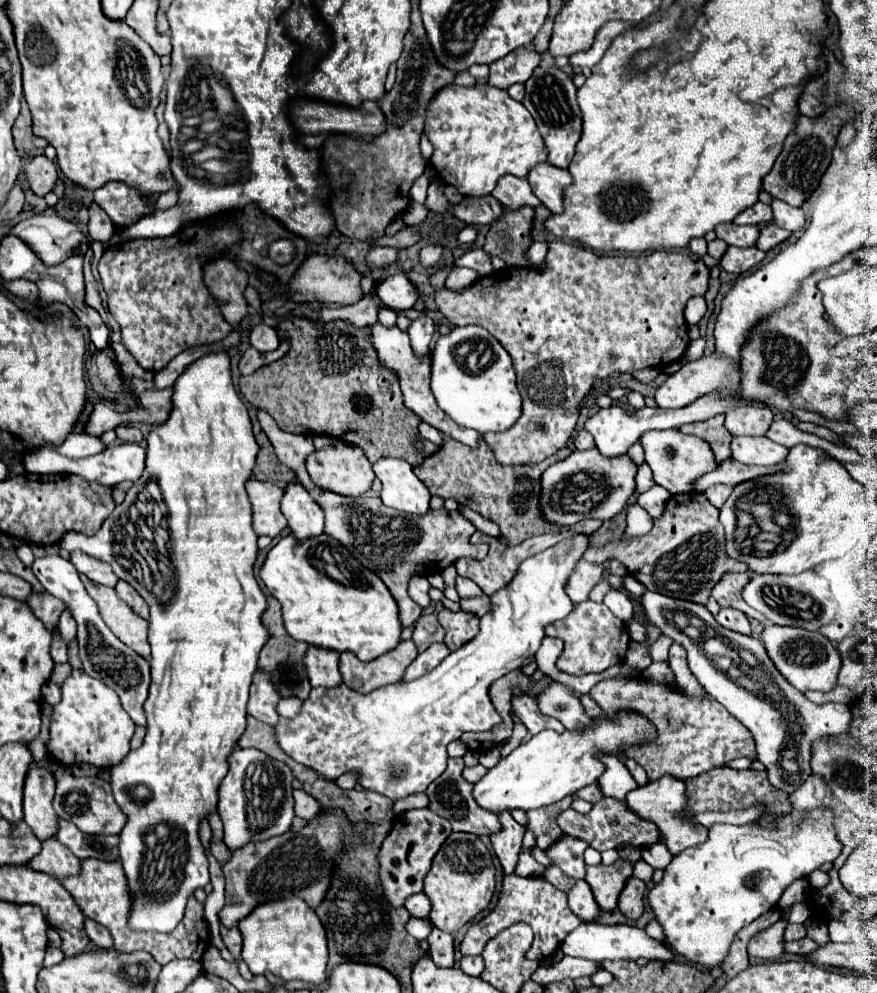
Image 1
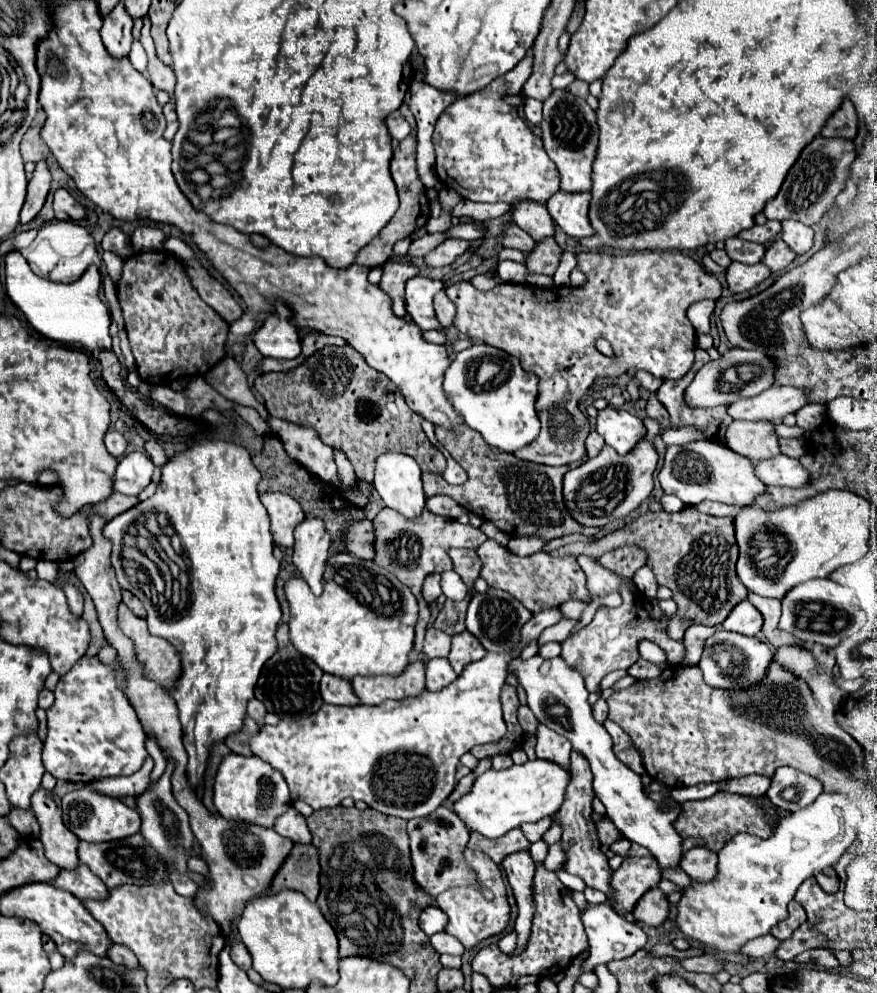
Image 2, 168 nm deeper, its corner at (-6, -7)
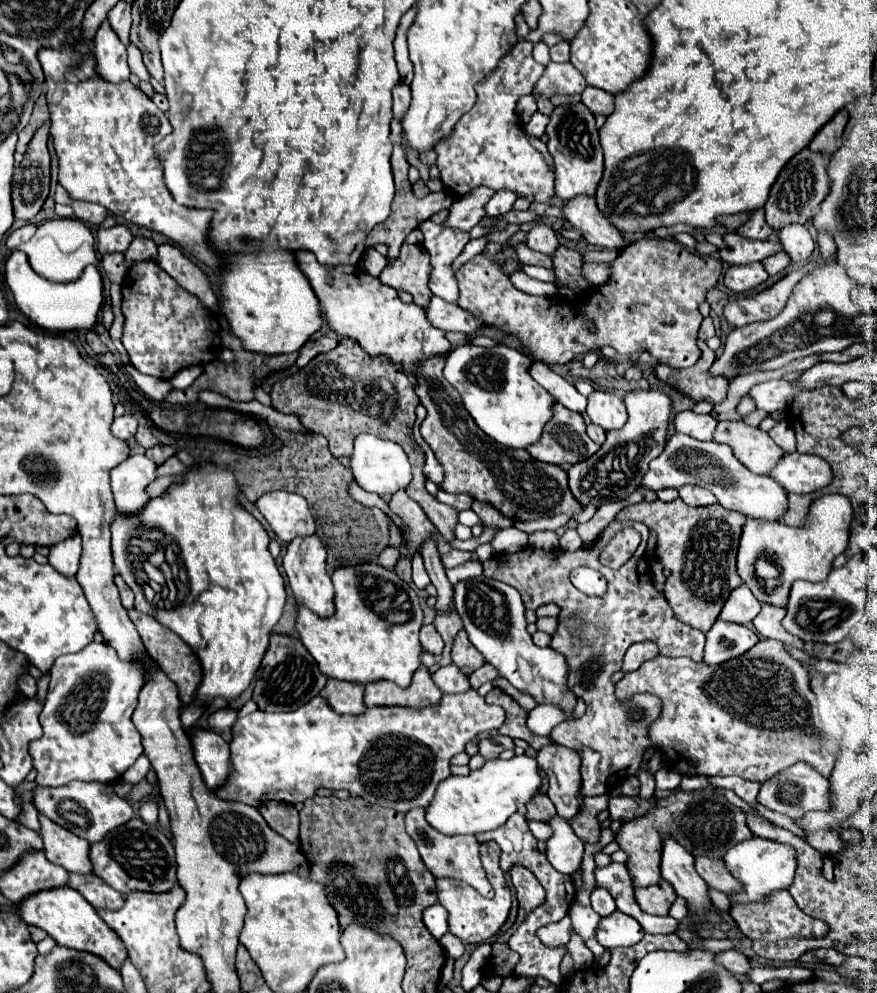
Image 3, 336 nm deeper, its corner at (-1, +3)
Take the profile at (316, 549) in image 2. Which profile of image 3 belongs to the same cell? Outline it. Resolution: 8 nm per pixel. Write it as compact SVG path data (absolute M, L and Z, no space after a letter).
M317 534L311 536L297 536L289 542L287 552L283 556L283 568L289 578L291 590L295 594L295 600L299 604L305 604L309 610L313 610L319 616L331 616L333 614L333 584L327 574L327 550Z

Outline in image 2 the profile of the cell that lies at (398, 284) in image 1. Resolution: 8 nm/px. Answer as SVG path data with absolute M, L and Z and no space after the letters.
M414 276L406 284L406 310L422 330L442 330L442 324L438 322L432 306L434 294L442 288L442 280L432 280L424 276Z

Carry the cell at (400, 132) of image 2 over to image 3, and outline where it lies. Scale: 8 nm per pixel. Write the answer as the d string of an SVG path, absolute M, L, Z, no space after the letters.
M397 86L395 90L393 90L393 118L397 120L397 122L401 122L403 120L403 116L405 116L405 112L407 112L407 108L409 108L409 104L411 104L411 90L409 90L409 86Z

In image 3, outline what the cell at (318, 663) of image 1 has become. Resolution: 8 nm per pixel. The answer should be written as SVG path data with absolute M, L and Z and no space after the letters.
M329 678L321 696L339 714L361 714L365 710L363 684L351 684L351 682Z

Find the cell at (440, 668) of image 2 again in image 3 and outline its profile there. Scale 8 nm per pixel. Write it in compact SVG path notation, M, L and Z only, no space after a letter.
M447 664L447 666L439 666L431 678L435 680L435 686L443 692L443 694L457 694L463 690L469 690L469 680L465 674L459 672L459 668L455 668L455 664Z

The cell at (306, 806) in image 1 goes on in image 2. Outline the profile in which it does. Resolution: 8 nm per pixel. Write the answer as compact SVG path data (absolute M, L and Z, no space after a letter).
M292 806L274 822L274 830L284 836L290 838L292 842L300 842L300 844L308 844L310 842L310 830L306 826L306 818L302 814L298 814Z

